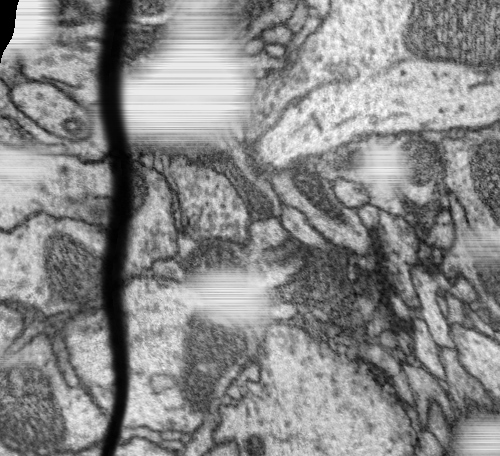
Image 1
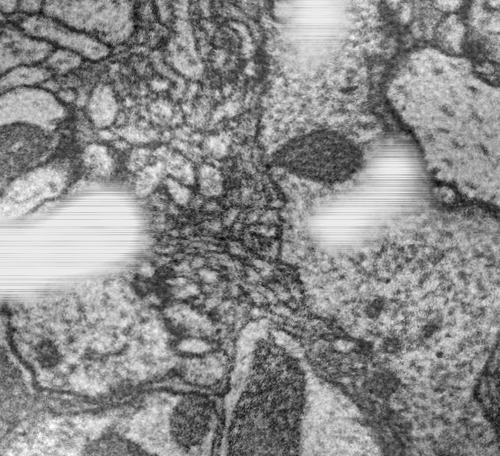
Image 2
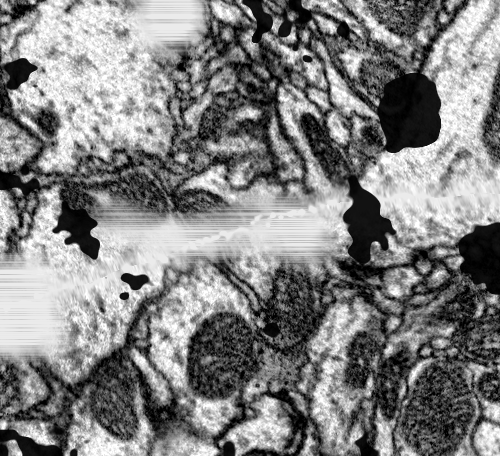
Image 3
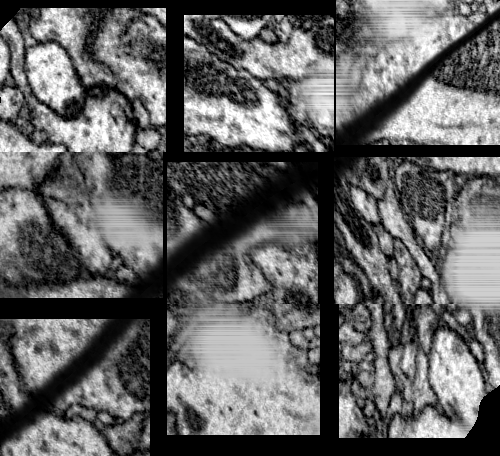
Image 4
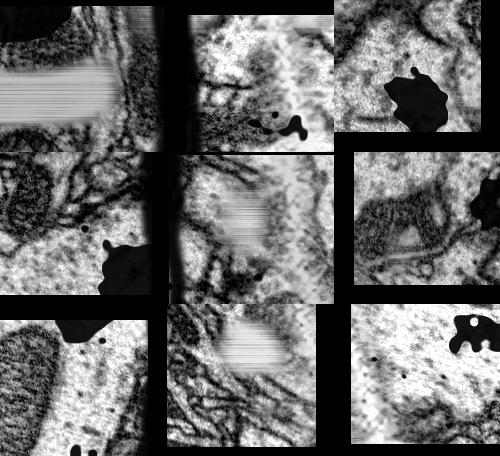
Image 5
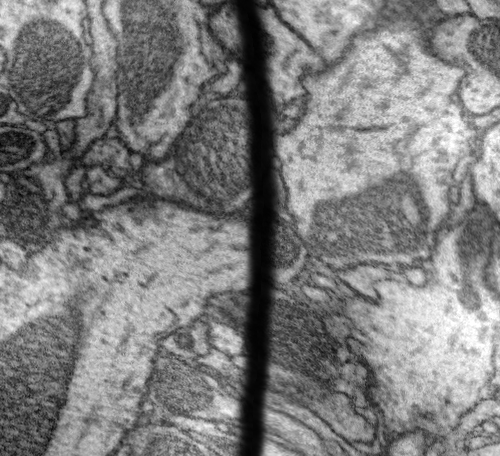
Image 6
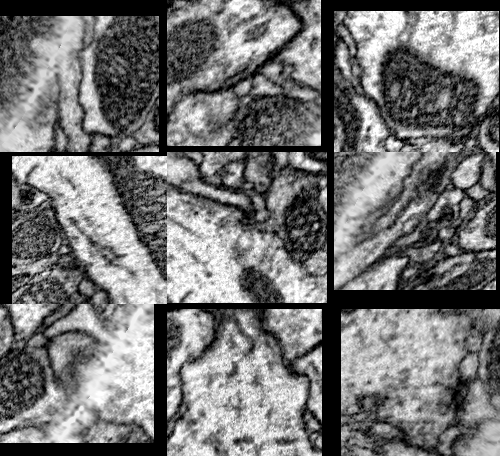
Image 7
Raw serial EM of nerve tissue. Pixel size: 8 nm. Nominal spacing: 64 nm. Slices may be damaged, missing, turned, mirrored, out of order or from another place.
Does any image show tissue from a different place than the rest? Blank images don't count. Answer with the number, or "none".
2

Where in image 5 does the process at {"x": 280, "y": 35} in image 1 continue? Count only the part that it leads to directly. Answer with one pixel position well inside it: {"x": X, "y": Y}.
{"x": 79, "y": 187}

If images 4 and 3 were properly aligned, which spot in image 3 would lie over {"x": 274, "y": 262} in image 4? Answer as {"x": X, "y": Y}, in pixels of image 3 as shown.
{"x": 239, "y": 173}

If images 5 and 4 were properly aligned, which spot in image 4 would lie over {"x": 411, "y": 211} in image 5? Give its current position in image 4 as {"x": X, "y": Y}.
{"x": 139, "y": 352}

